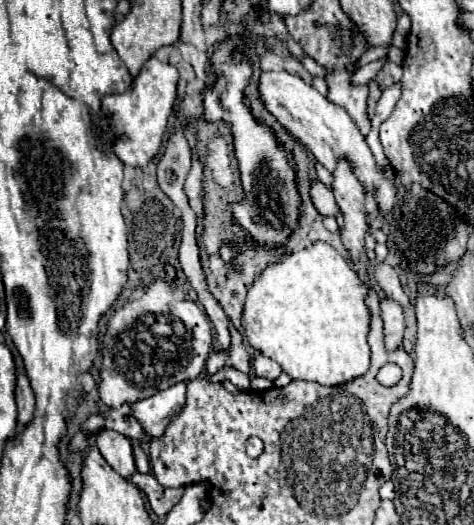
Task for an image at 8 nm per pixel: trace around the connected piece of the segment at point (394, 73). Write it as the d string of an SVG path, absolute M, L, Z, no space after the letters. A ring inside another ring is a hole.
M387 62L387 64L381 68L381 72L377 74L377 82L379 82L379 86L385 90L385 88L389 88L393 82L397 82L401 76L403 76L401 66Z

